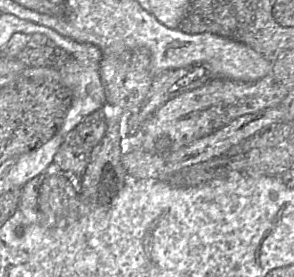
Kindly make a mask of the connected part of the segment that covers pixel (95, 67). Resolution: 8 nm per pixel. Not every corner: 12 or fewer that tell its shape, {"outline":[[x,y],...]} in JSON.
{"outline":[[71,59],[59,69],[73,100],[63,138],[106,106],[99,64]]}

